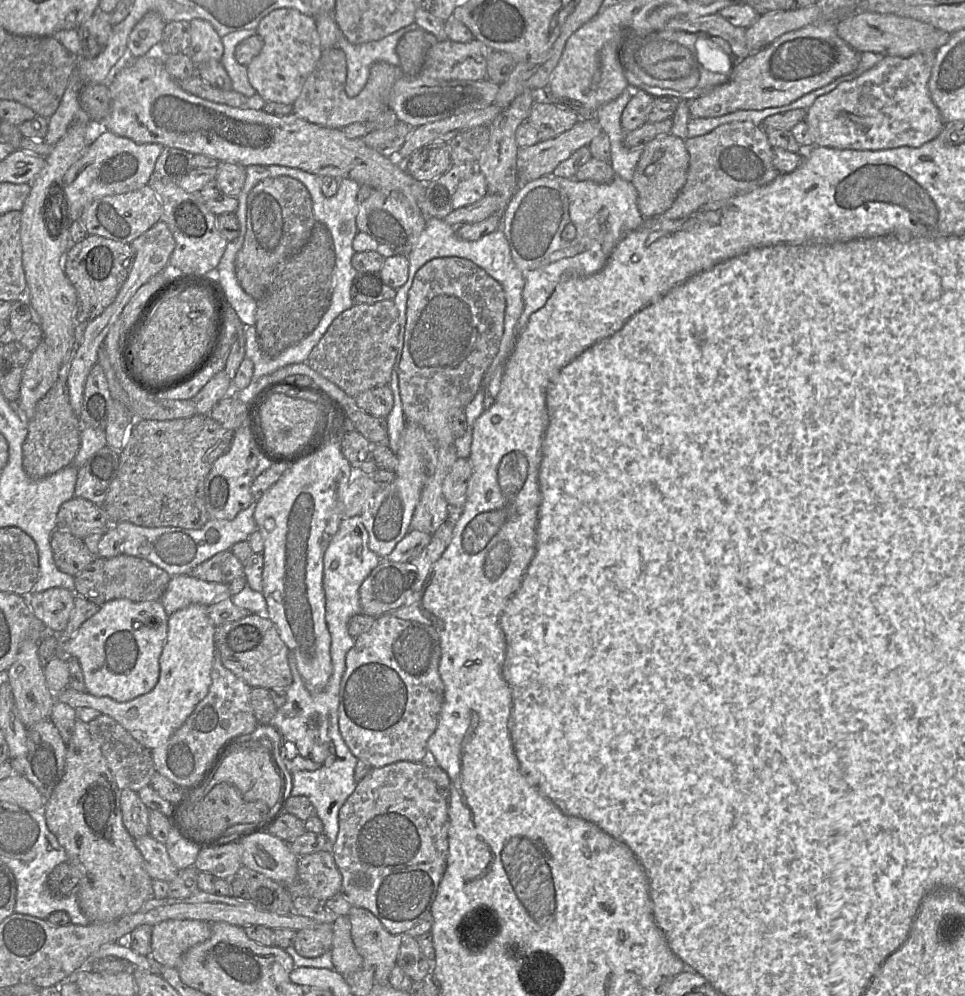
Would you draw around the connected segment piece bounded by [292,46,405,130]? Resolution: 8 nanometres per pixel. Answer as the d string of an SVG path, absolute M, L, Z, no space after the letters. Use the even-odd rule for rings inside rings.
M338 46L322 49L315 69L306 79L299 97L292 105L292 111L310 123L342 130L352 123L365 122L389 109L390 90L404 75L400 66L377 61L371 65L367 83L362 91L355 97L349 97L345 89L347 63L344 52Z

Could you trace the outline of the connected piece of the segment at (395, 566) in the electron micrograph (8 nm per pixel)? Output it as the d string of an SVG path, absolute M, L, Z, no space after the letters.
M380 559L380 563L364 579L359 588L361 613L349 620L348 632L356 638L370 630L376 618L382 614L393 612L404 606L411 605L409 599L413 595L413 584L417 579L417 568L411 562L392 562Z

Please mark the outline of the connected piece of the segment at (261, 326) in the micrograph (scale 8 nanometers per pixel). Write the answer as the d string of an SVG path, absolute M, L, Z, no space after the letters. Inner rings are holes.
M251 165L246 167L245 171L246 180L241 193L237 197L238 209L235 212L239 225L241 225L239 235L244 235L242 247L235 259L235 273L243 290L257 301L255 327L259 348L267 358L277 361L278 369L280 369L290 364L307 362L312 349L324 336L331 323L354 304L351 297L351 288L358 272L352 266L352 257L355 253L353 239L358 232L356 216L358 214L357 195L360 185L352 179L341 179L337 193L334 196L327 197L321 190L321 177L298 168L280 165Z

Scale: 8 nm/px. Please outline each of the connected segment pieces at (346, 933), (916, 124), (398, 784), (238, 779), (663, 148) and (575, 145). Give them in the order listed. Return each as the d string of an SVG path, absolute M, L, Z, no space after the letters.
M338 915L332 926L333 941L330 952L334 969L340 974L347 974L362 968L364 961L353 943L348 916Z
M921 52L908 58L884 56L871 69L838 82L833 90L817 97L806 110L805 121L813 144L835 149L884 150L904 146L917 148L936 138L945 122L928 89L934 60L933 52Z
M398 761L372 768L341 806L338 820L339 832L331 852L342 875L340 894L352 906L369 910L392 934L407 933L431 914L448 859L448 804L429 776L427 765Z
M259 739L258 741L247 741L248 745L244 745L237 750L231 751L222 761L212 780L206 785L203 794L207 794L215 785L226 782L234 785L241 793L243 799L248 802L257 800L264 801L269 808L273 808L277 804L277 810L272 816L272 820L277 817L280 812L281 795L283 788L283 780L279 769L275 766L270 757L271 744L267 739Z
M672 133L659 135L646 144L633 178L638 193L638 210L644 219L657 218L672 207L685 185L689 162L684 140Z
M581 120L572 129L559 136L539 141L535 145L519 147L517 151L517 178L525 184L543 176L552 176L555 168L576 150L587 146L601 133L595 120Z

